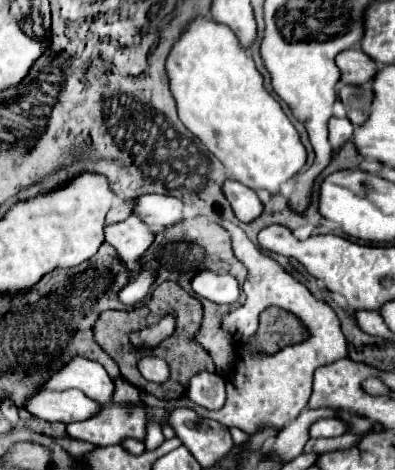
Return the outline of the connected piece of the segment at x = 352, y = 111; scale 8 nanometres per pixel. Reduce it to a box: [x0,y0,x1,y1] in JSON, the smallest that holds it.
[340,84,372,124]

